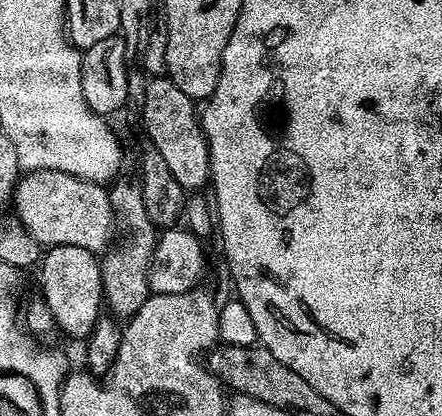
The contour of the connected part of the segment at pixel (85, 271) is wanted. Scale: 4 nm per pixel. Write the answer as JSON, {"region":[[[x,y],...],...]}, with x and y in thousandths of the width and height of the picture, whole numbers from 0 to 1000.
{"region":[[[133,591],[100,608],[90,644],[90,709],[115,745],[122,781],[161,813],[197,815],[233,745],[226,623],[192,594]]]}

